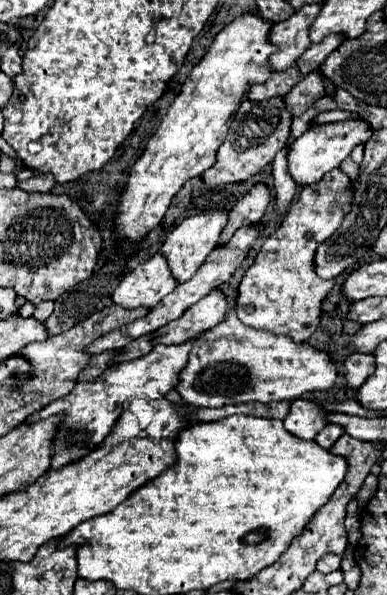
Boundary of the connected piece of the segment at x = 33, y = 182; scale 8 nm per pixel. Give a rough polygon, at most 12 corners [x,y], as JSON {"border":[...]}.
{"border":[[51,174],[19,180],[21,190],[51,192],[55,180]]}

